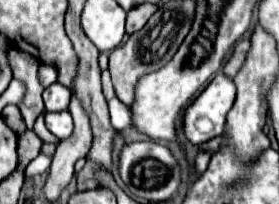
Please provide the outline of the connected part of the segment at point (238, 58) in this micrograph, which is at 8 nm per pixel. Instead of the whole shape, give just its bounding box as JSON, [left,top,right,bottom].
[222,40,250,78]

